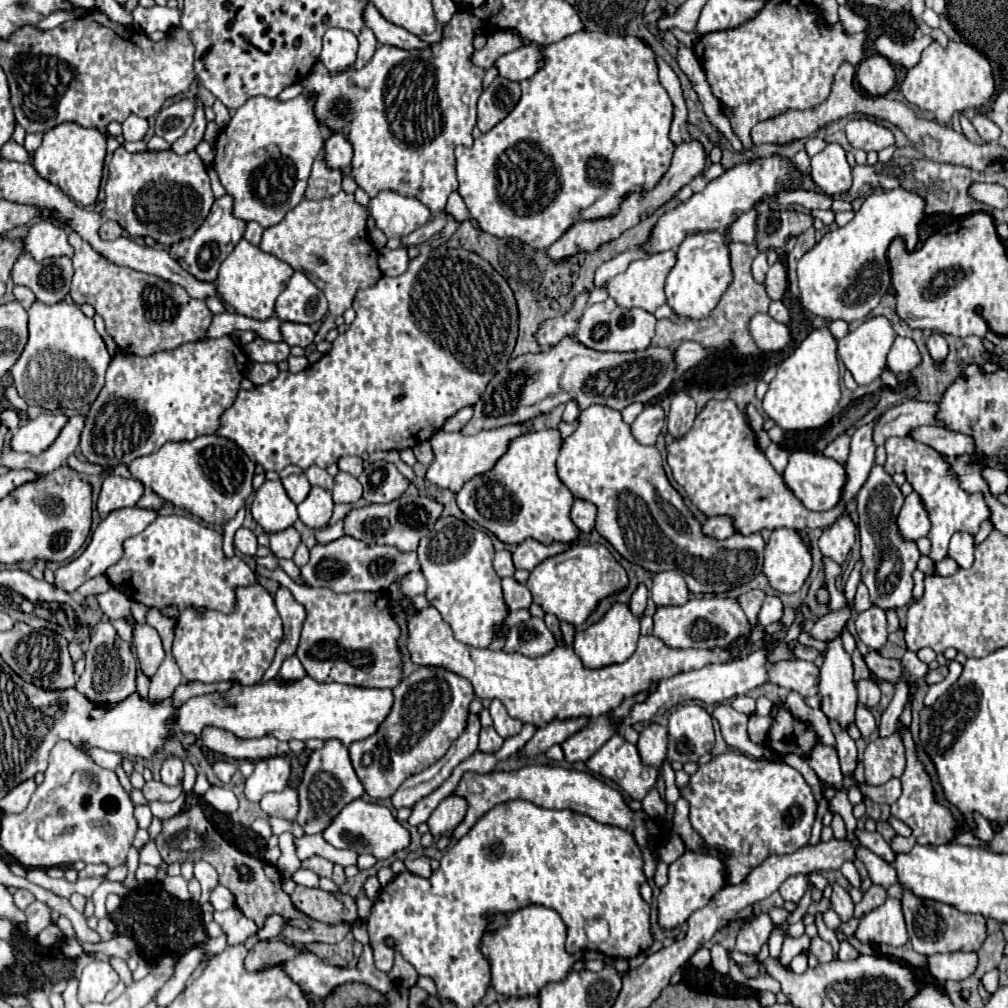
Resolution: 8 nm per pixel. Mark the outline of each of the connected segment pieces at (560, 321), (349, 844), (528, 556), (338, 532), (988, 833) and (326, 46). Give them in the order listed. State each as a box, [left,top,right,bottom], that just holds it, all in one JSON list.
[[535,291,589,347],[321,799,409,859],[513,539,573,571],[317,521,345,543],[969,815,993,841],[319,29,357,75]]

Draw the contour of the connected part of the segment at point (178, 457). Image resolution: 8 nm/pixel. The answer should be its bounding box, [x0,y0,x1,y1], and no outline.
[129,435,255,523]

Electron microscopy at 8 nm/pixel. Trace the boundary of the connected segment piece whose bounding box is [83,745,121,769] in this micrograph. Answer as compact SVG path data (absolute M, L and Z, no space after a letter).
M83 745L83 751L85 751L99 767L115 769L115 767L121 765L121 755L117 755L117 753L111 753L111 751L105 751L105 749L97 749L97 747L87 747L87 745Z

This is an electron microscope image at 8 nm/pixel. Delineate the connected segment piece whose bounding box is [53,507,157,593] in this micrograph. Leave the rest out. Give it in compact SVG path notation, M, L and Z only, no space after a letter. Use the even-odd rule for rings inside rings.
M129 507L129 509L117 509L113 513L109 513L99 525L97 529L93 531L91 535L91 543L87 545L87 549L77 557L73 559L71 563L67 563L65 567L59 567L55 569L55 583L53 587L57 589L63 589L67 593L73 593L77 591L87 579L93 579L97 575L103 575L107 571L107 567L115 565L121 557L123 557L123 541L141 533L153 519L157 517L155 511L149 511L149 509L139 509L139 507Z

